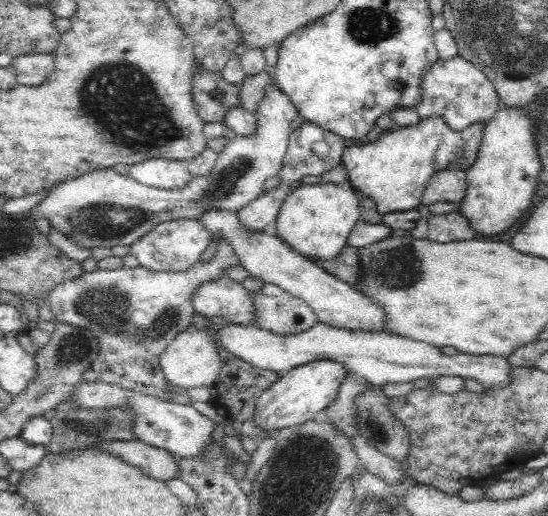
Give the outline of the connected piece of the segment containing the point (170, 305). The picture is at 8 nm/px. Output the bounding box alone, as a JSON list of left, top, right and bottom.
[47,240,239,401]

